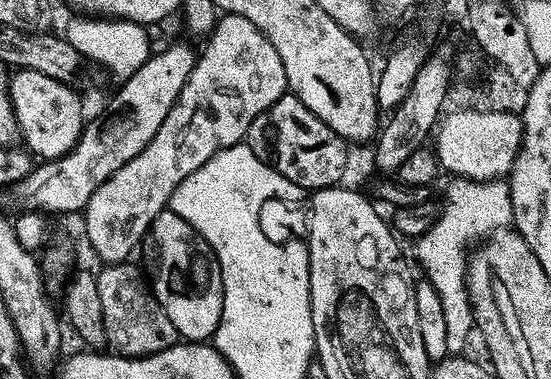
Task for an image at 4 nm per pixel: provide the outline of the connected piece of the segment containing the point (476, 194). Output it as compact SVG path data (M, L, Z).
M455 178L451 181L452 184L447 188L447 201L442 201L439 217L414 241L415 256L419 259L424 274L427 275L424 276L426 283L431 284L433 290L437 290L437 298L441 298L445 330L473 330L475 315L471 309L471 297L467 295L465 281L469 249L476 242L496 232L498 228L506 228L512 223L511 185L503 178L496 180Z

